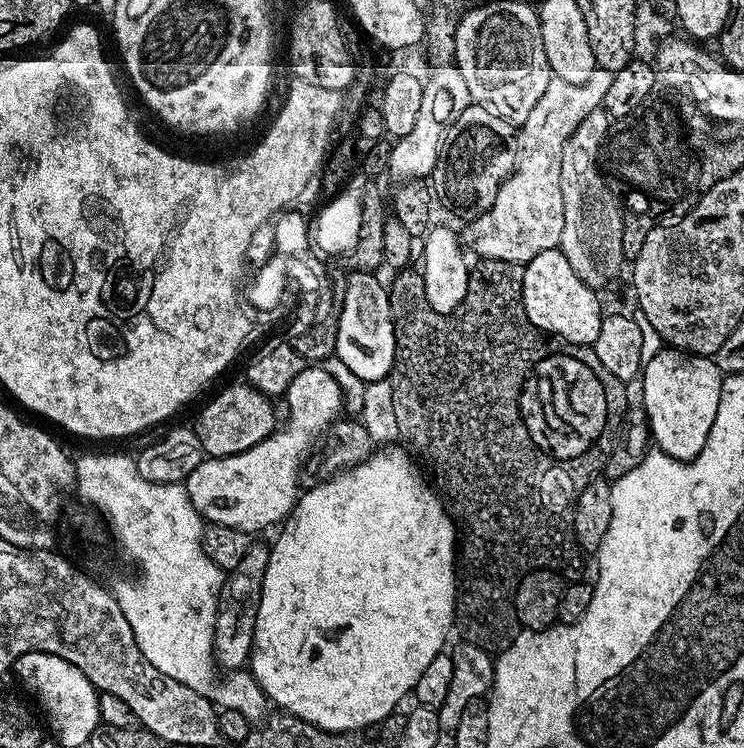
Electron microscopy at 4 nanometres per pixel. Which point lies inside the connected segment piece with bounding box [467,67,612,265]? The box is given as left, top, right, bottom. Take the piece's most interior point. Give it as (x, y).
(527, 217)

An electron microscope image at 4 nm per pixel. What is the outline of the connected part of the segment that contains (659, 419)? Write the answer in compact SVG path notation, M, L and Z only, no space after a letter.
M661 347L642 369L639 377L645 391L643 415L648 415L651 439L655 447L675 460L693 460L706 446L718 402L722 398L724 376L711 356L693 356L678 348Z

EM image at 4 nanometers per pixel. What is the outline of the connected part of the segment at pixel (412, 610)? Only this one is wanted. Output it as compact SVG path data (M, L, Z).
M384 448L381 452L380 449L373 451L366 462L338 472L329 480L301 491L292 513L283 521L280 530L280 537L271 541L266 574L262 578L250 657L252 677L279 711L302 718L324 732L360 732L371 724L371 728L379 725L387 715L401 707L404 695L407 692L409 695L415 689L426 665L445 651L444 639L447 638L448 631L453 631L458 579L457 521L455 524L451 514L444 509L443 502L430 489L424 488L424 480L416 473L411 458L400 448Z

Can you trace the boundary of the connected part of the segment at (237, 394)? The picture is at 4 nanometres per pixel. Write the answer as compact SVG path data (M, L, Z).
M239 383L222 389L196 416L194 431L198 442L202 442L205 457L242 454L277 431L278 420L276 424L273 401L248 383Z

